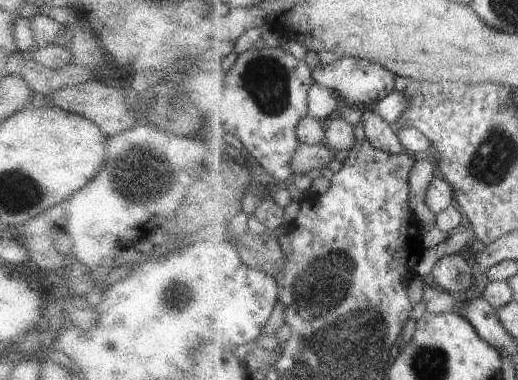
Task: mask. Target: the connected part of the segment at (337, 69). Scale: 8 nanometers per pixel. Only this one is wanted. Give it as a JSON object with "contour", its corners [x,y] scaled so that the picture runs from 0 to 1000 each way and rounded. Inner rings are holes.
{"contour":[[[662,153],[654,158],[654,168],[620,166],[606,189],[616,224],[647,237],[674,279],[699,284],[718,279],[763,242],[763,216],[766,216],[766,195],[755,182],[736,179],[716,158],[693,158],[693,153]]]}

